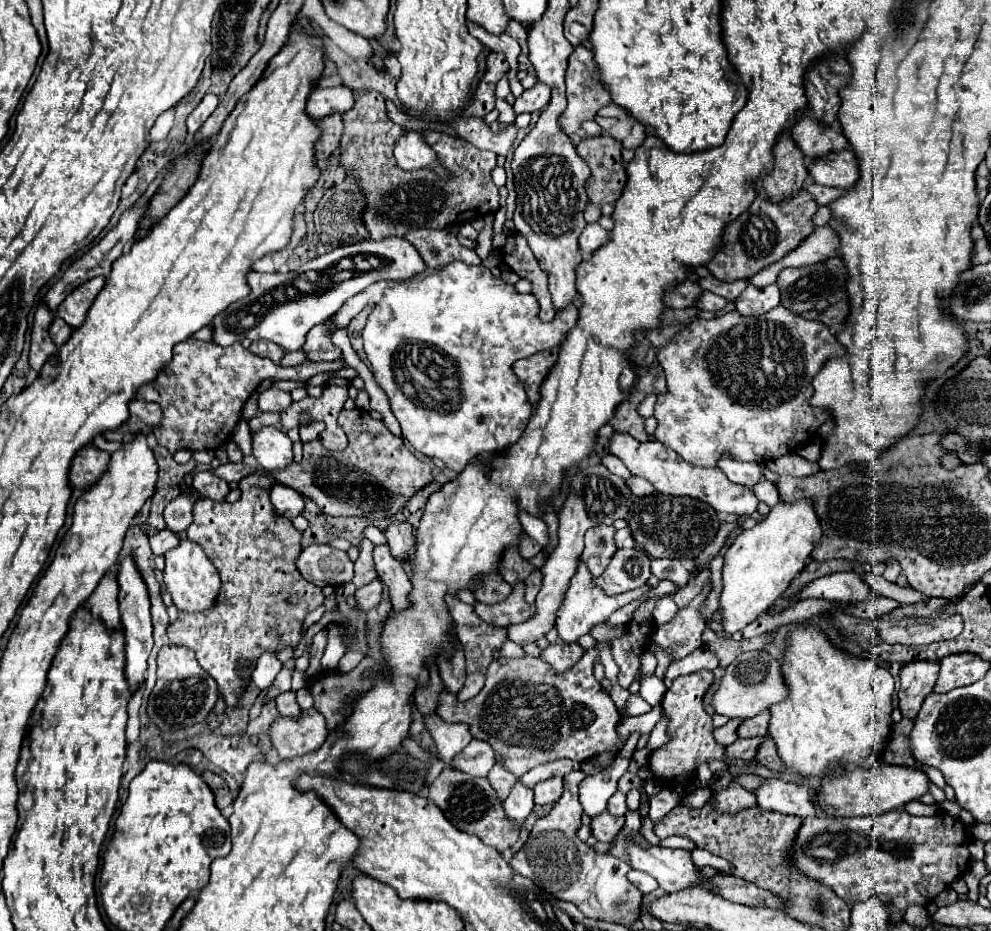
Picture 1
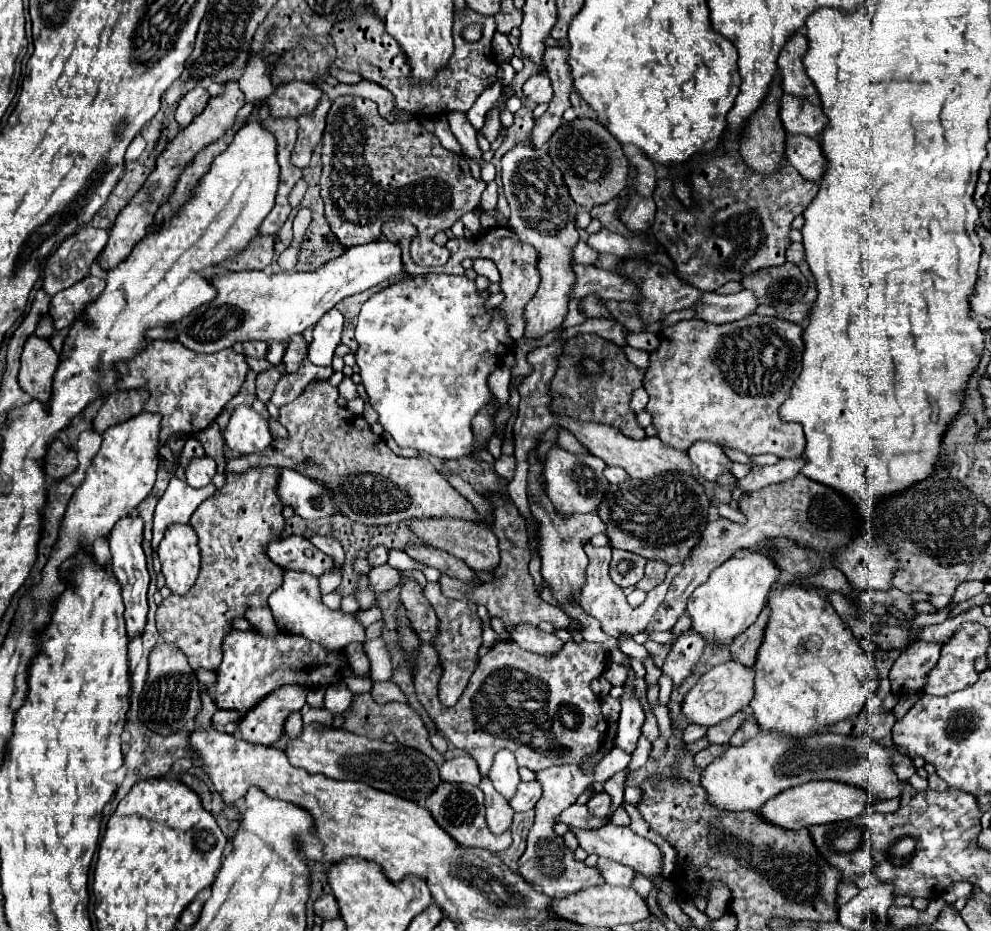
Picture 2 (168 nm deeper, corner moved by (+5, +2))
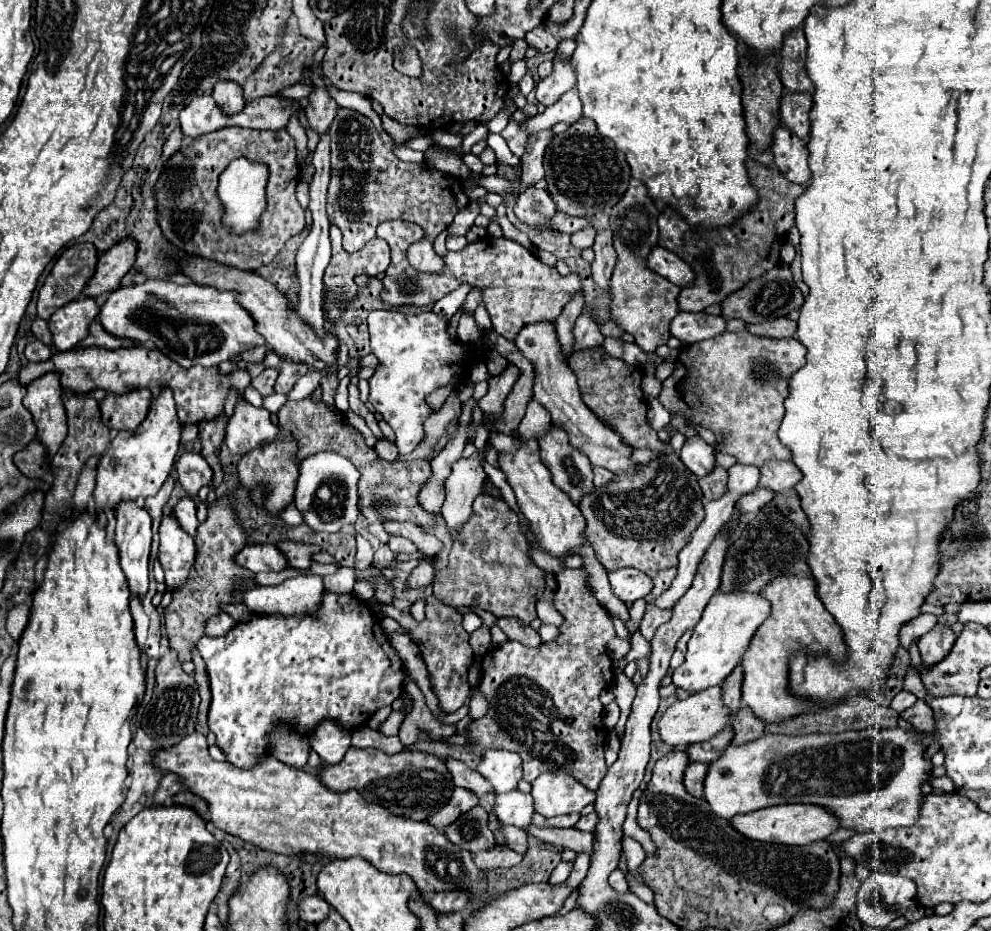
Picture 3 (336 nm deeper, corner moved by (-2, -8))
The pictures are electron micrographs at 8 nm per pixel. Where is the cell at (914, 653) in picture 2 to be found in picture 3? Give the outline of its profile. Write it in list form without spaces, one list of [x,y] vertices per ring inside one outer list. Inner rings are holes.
[[[936,625],[924,637],[920,637],[918,647],[920,647],[920,655],[922,655],[922,669],[930,671],[934,665],[944,661],[946,655],[950,653],[954,641],[956,641],[956,635],[952,633],[952,629],[940,627],[940,625]]]

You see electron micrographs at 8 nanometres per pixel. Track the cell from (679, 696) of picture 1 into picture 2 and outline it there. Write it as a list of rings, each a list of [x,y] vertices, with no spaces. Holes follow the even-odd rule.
[[[693,629],[685,631],[673,643],[671,651],[663,661],[661,671],[673,679],[673,685],[679,685],[691,673],[693,665],[699,661],[703,649],[705,649],[705,641],[701,641],[701,637]]]

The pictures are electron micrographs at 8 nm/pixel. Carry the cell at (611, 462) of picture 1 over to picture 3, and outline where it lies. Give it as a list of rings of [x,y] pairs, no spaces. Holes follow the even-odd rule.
[[[530,399],[528,407],[526,407],[526,415],[518,425],[518,433],[524,439],[526,437],[528,439],[540,439],[548,433],[550,425],[552,425],[552,421],[550,421],[548,411],[536,399]]]

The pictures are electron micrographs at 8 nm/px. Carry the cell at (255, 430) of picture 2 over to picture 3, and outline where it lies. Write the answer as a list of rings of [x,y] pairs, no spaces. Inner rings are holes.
[[[236,403],[234,415],[228,419],[226,439],[230,453],[246,455],[252,449],[264,447],[278,439],[280,429],[270,421],[270,411],[250,403]]]

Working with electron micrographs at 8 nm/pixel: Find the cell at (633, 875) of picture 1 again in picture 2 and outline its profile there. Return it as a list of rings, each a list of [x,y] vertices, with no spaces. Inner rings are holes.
[[[599,857],[597,869],[603,873],[605,883],[609,883],[609,885],[625,885],[625,887],[631,885],[633,873],[635,873],[631,867],[621,865],[617,861],[611,861],[611,859],[605,859],[605,857]]]

